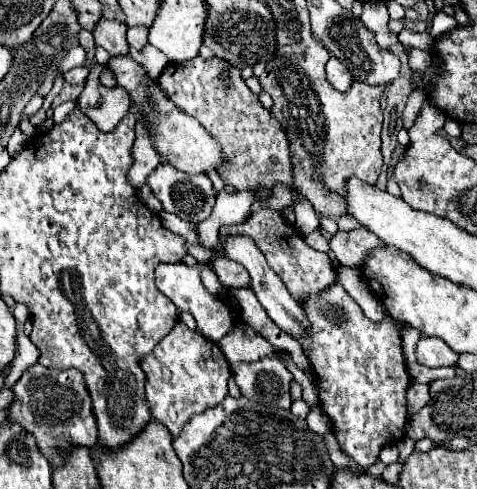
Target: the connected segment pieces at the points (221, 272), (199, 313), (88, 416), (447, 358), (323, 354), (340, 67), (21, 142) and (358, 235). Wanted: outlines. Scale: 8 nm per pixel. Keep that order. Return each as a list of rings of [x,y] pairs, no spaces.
[[[217,255],[211,261],[211,265],[213,265],[213,269],[215,269],[215,273],[217,273],[223,287],[229,287],[229,289],[231,287],[235,287],[235,289],[237,287],[249,287],[251,277],[249,277],[249,273],[245,271],[245,267],[241,263],[231,261],[225,255]]]
[[[161,263],[155,269],[155,285],[163,295],[167,295],[177,305],[177,309],[189,311],[195,317],[197,331],[203,337],[209,337],[211,341],[219,341],[225,333],[231,331],[235,323],[235,309],[231,311],[231,307],[223,299],[211,295],[205,289],[197,267],[187,267],[185,263]]]
[[[41,363],[23,371],[21,379],[13,387],[15,403],[9,407],[9,423],[19,423],[23,429],[33,433],[41,453],[55,467],[63,463],[59,449],[69,449],[69,445],[91,447],[97,443],[97,425],[91,405],[91,395],[85,387],[83,373],[79,369],[49,369]]]
[[[421,337],[417,343],[417,361],[427,367],[443,367],[443,365],[455,365],[459,355],[449,349],[445,341],[439,337]]]
[[[335,281],[333,285],[325,287],[321,293],[311,293],[303,303],[303,313],[309,321],[309,329],[299,339],[303,353],[307,355],[313,373],[317,377],[317,391],[319,391],[319,405],[323,413],[327,413],[333,435],[341,451],[351,457],[359,467],[371,467],[379,451],[389,445],[397,443],[405,435],[407,423],[407,387],[409,387],[409,373],[405,367],[405,357],[401,349],[401,337],[395,327],[393,317],[385,317],[383,321],[375,323],[369,321],[361,307],[353,301],[353,297]]]
[[[331,57],[327,61],[327,81],[337,89],[337,91],[349,91],[351,85],[353,85],[353,75],[349,73],[349,69],[337,59],[337,57]]]
[[[15,129],[13,135],[11,135],[11,139],[9,139],[9,145],[7,145],[9,155],[15,157],[25,147],[25,143],[27,143],[27,137],[21,133],[21,129]]]
[[[355,229],[355,231],[339,231],[331,239],[331,251],[337,255],[337,261],[345,267],[359,269],[367,253],[377,247],[385,247],[385,243],[375,237],[369,229]]]

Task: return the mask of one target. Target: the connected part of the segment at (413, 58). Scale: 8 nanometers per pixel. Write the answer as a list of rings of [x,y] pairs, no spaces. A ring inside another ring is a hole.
[[[411,49],[411,53],[409,53],[409,67],[411,67],[415,73],[423,73],[429,65],[431,65],[431,55],[429,55],[427,51]]]

